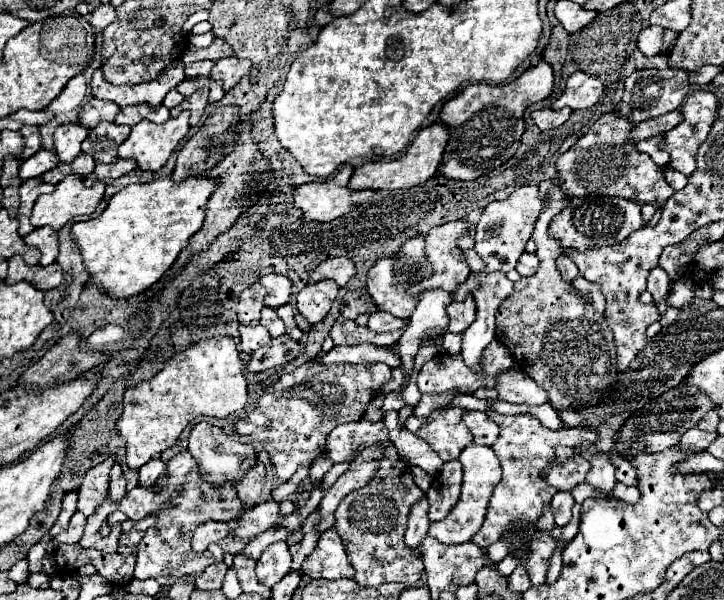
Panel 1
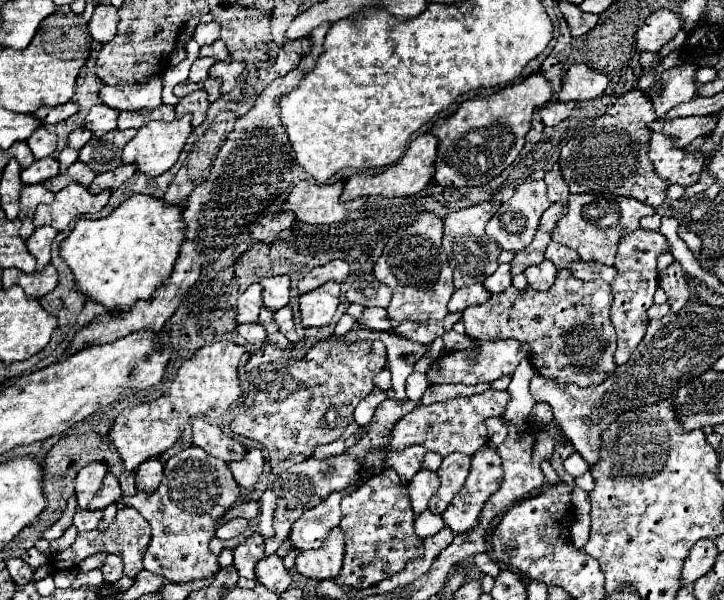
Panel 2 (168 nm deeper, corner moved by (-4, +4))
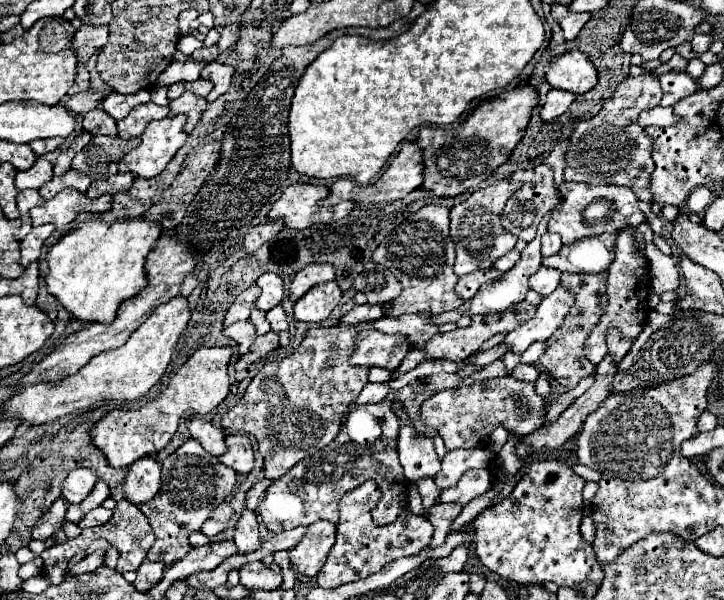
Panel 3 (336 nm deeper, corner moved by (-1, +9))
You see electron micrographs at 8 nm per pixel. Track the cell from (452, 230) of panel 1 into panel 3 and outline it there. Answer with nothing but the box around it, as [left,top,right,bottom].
[450,179,522,277]

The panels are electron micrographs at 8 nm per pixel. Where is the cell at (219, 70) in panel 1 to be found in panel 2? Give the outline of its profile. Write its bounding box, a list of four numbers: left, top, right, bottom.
[209,62,245,94]

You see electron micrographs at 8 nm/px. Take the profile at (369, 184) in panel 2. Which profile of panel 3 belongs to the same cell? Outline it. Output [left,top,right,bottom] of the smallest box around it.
[322,141,424,205]

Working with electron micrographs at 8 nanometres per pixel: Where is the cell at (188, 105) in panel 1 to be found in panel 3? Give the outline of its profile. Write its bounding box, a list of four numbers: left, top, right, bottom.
[170,91,208,133]

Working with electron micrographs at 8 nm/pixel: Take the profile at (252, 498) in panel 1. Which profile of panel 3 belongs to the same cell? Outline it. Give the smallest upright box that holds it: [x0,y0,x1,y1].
[218,435,254,475]

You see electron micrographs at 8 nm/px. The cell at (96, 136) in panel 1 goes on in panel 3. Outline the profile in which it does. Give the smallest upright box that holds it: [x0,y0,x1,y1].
[72,135,140,181]

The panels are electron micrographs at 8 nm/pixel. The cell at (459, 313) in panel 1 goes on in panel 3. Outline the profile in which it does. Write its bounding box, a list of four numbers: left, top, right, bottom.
[456,269,498,299]

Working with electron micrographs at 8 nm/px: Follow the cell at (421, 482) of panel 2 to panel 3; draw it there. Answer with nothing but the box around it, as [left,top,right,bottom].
[392,403,440,483]

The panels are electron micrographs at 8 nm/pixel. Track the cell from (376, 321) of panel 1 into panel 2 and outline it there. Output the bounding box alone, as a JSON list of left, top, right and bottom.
[357,308,391,330]

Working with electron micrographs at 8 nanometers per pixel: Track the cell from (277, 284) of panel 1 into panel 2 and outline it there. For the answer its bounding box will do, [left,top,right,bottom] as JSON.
[259,276,291,312]

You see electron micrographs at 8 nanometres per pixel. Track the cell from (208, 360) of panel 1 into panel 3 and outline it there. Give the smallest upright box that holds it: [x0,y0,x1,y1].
[92,347,232,467]

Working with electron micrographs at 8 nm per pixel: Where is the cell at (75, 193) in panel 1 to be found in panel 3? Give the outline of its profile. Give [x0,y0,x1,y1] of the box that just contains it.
[30,189,112,229]

